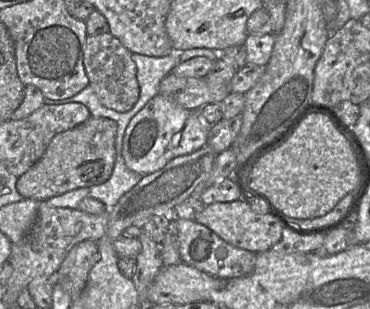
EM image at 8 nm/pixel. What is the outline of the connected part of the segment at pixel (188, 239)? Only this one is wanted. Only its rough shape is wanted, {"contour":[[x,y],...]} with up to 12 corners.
{"contour":[[177,217],[182,262],[223,280],[253,272],[255,253]]}

